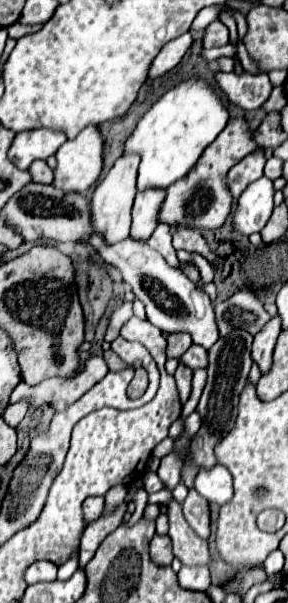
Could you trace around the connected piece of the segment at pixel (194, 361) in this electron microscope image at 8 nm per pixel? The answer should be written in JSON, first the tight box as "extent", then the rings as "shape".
{"extent":[180,344,208,370],"shape":[[[192,344],[192,346],[184,352],[184,356],[182,356],[180,360],[182,360],[186,366],[190,366],[192,370],[196,370],[196,368],[206,368],[206,366],[208,366],[208,352],[206,352],[204,348]]]}

